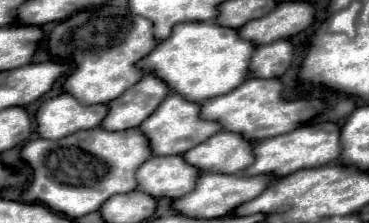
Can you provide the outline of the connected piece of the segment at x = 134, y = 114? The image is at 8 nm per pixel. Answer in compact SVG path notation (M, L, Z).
M144 75L140 83L128 89L122 97L110 101L110 111L102 121L102 127L108 131L122 131L130 127L140 127L156 109L166 95L170 95L166 83L158 83L154 75Z

